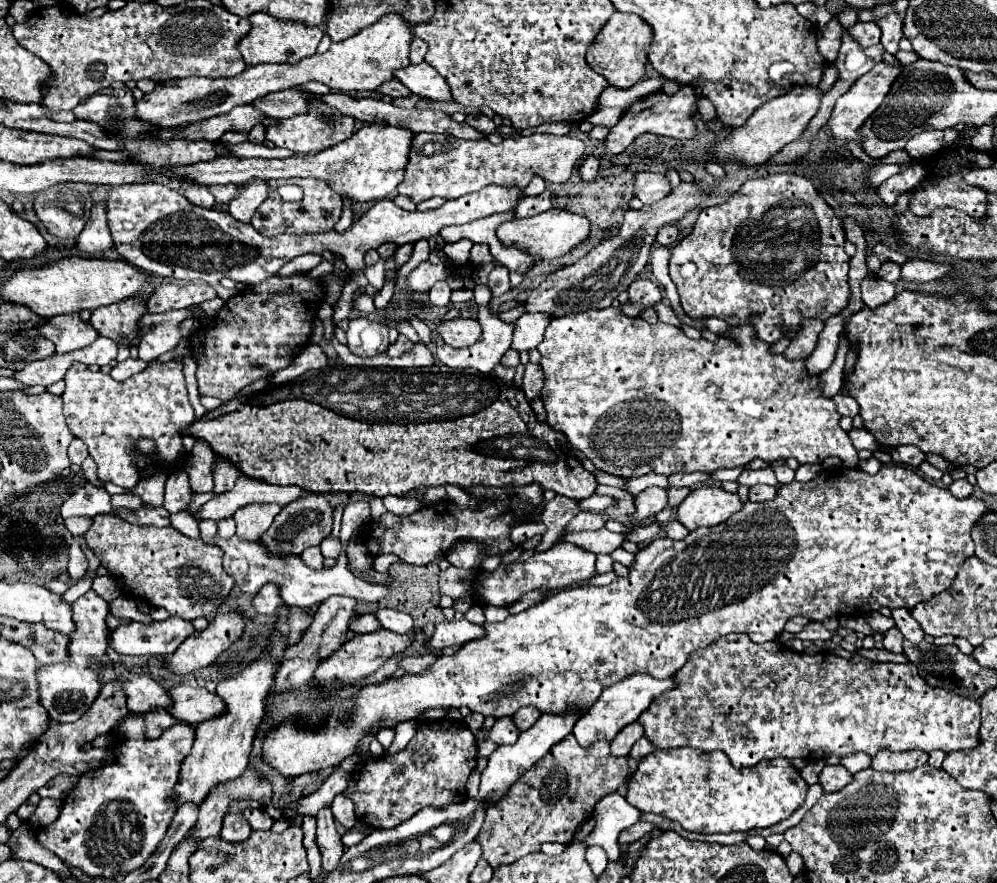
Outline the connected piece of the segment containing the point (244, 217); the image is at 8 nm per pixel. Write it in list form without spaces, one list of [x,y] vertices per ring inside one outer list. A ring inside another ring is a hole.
[[[251,178],[245,184],[239,184],[237,196],[231,200],[229,214],[241,222],[249,222],[255,214],[257,206],[265,200],[269,194],[269,184],[259,178]]]

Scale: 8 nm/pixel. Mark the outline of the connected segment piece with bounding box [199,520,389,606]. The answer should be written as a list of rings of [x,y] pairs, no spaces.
[[[199,520],[199,530],[201,530],[201,540],[209,546],[219,546],[223,550],[223,568],[225,572],[237,582],[237,586],[247,592],[247,594],[257,594],[265,584],[275,584],[279,588],[279,596],[285,604],[289,606],[313,606],[321,604],[329,596],[351,596],[355,600],[371,600],[379,602],[389,588],[385,586],[373,586],[357,576],[353,576],[347,568],[347,556],[345,552],[339,554],[337,562],[333,568],[323,568],[323,570],[313,570],[309,568],[299,556],[287,556],[287,558],[277,558],[277,556],[267,556],[265,548],[261,548],[255,542],[247,542],[239,536],[231,538],[221,538],[217,534],[217,523],[213,520]]]

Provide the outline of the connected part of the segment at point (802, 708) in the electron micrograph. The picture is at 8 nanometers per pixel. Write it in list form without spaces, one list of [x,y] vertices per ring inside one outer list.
[[[729,634],[713,644],[709,644],[703,650],[693,652],[693,656],[689,656],[685,668],[681,668],[681,672],[675,674],[675,680],[679,682],[679,688],[675,692],[663,692],[653,704],[651,708],[647,708],[641,716],[641,724],[645,728],[645,736],[649,736],[649,740],[653,742],[655,748],[679,748],[679,746],[691,746],[703,752],[713,752],[713,750],[723,750],[731,764],[737,768],[743,766],[751,766],[757,764],[759,760],[767,758],[809,758],[809,760],[819,760],[819,758],[827,758],[827,756],[847,756],[853,752],[865,752],[869,756],[877,754],[879,750],[893,750],[893,752],[905,752],[905,750],[923,750],[923,752],[931,752],[931,750],[943,750],[943,752],[953,752],[953,750],[971,750],[979,744],[979,726],[981,726],[981,718],[979,718],[979,702],[969,700],[969,698],[961,698],[953,692],[945,692],[943,688],[933,688],[929,686],[917,672],[917,666],[913,664],[881,664],[881,662],[873,662],[861,656],[855,656],[853,660],[845,660],[839,658],[835,654],[799,654],[789,650],[787,646],[779,644],[779,642],[765,642],[765,644],[755,644],[749,640],[747,634]]]

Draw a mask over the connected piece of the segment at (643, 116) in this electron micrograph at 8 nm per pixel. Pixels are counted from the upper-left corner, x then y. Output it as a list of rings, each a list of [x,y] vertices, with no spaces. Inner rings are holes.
[[[681,86],[675,96],[669,96],[665,92],[655,92],[651,96],[637,100],[635,104],[631,104],[631,108],[619,120],[619,124],[613,126],[609,136],[605,138],[607,154],[621,154],[639,134],[645,134],[645,132],[671,136],[671,138],[695,138],[697,126],[695,126],[693,114],[697,110],[697,100],[699,100],[697,92],[693,92],[691,86]]]

